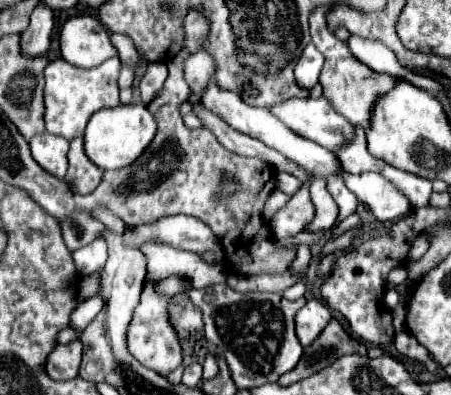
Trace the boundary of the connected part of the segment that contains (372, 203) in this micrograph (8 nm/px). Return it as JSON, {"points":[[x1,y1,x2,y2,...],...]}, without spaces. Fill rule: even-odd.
{"points":[[343,171,339,177,379,221,393,221,397,219,397,215,405,215,411,209,409,201,405,201,405,197,401,197,401,193,397,193,397,189,393,189,393,185,389,185,389,181,385,181,377,173,349,175]]}

